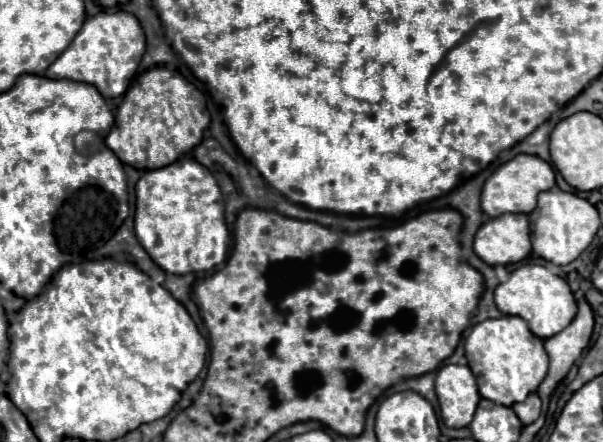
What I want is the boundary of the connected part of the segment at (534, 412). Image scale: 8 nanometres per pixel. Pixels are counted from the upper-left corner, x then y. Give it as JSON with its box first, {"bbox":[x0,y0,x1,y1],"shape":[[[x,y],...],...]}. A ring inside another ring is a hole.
{"bbox":[512,392,540,426],"shape":[[[532,392],[524,402],[514,404],[512,408],[514,408],[516,416],[522,420],[522,424],[528,426],[528,424],[532,424],[540,416],[540,398],[538,398],[538,394]]]}

